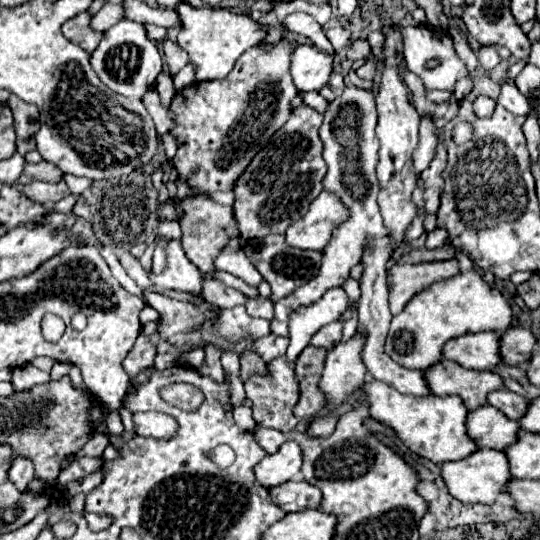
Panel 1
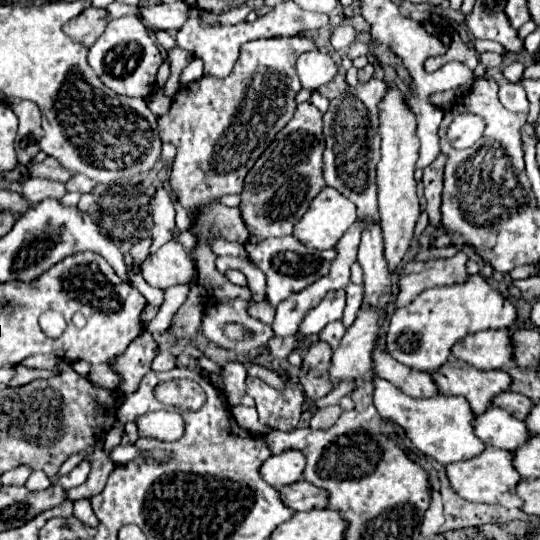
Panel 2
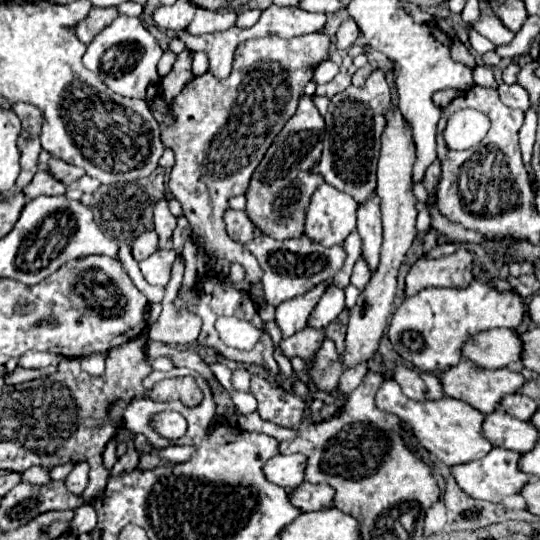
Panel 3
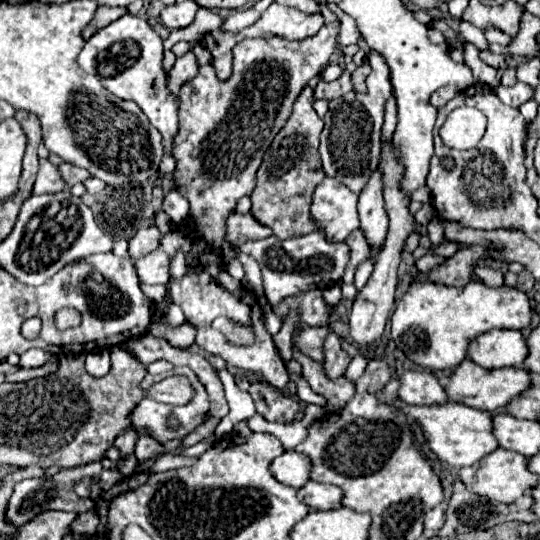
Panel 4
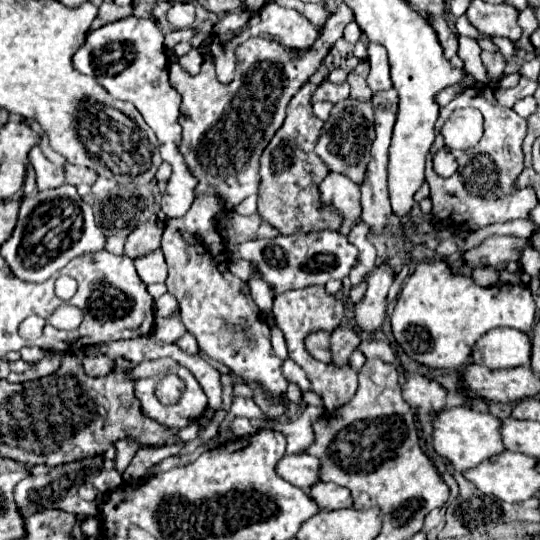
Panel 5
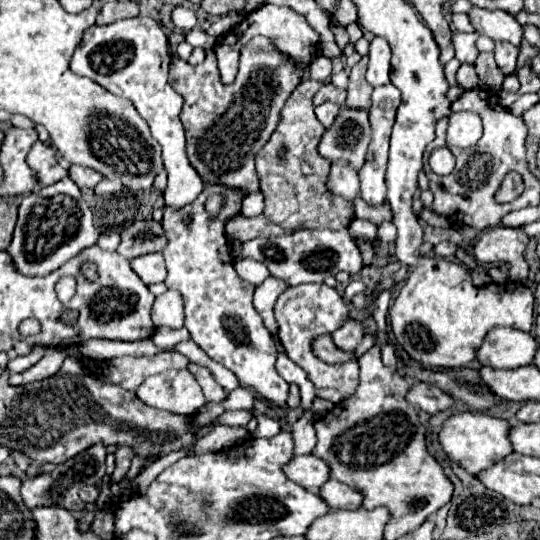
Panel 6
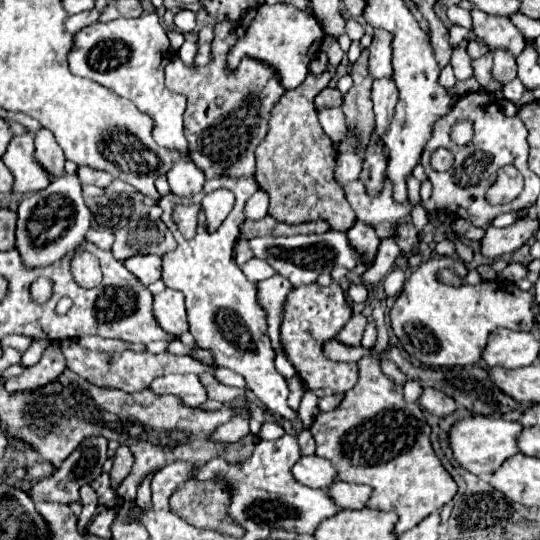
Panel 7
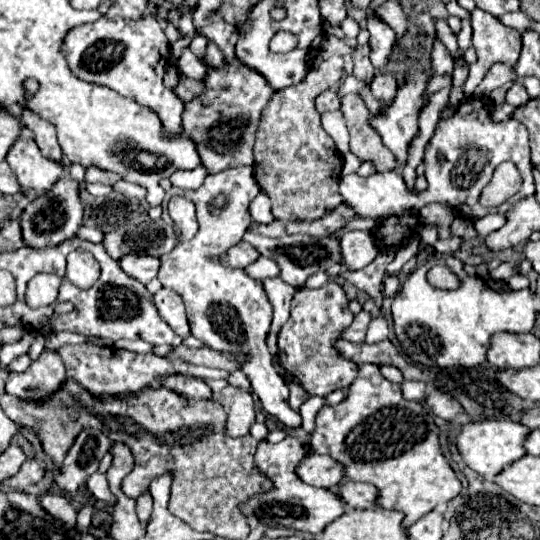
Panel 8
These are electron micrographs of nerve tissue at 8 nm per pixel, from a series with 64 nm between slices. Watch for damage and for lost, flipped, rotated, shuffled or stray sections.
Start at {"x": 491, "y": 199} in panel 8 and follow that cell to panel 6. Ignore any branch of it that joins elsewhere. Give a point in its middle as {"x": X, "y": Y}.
{"x": 513, "y": 186}

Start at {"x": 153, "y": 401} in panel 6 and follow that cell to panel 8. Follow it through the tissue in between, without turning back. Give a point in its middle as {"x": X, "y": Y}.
{"x": 193, "y": 390}

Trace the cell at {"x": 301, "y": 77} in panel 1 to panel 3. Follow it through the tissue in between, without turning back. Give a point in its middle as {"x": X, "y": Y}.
{"x": 325, "y": 72}

